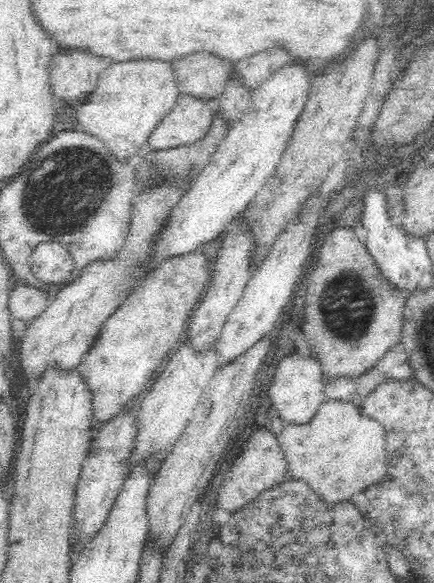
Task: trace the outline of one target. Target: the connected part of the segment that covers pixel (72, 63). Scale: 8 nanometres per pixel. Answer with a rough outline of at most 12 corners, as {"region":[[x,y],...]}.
{"region":[[88,53],[56,55],[52,93],[82,101],[104,63]]}

